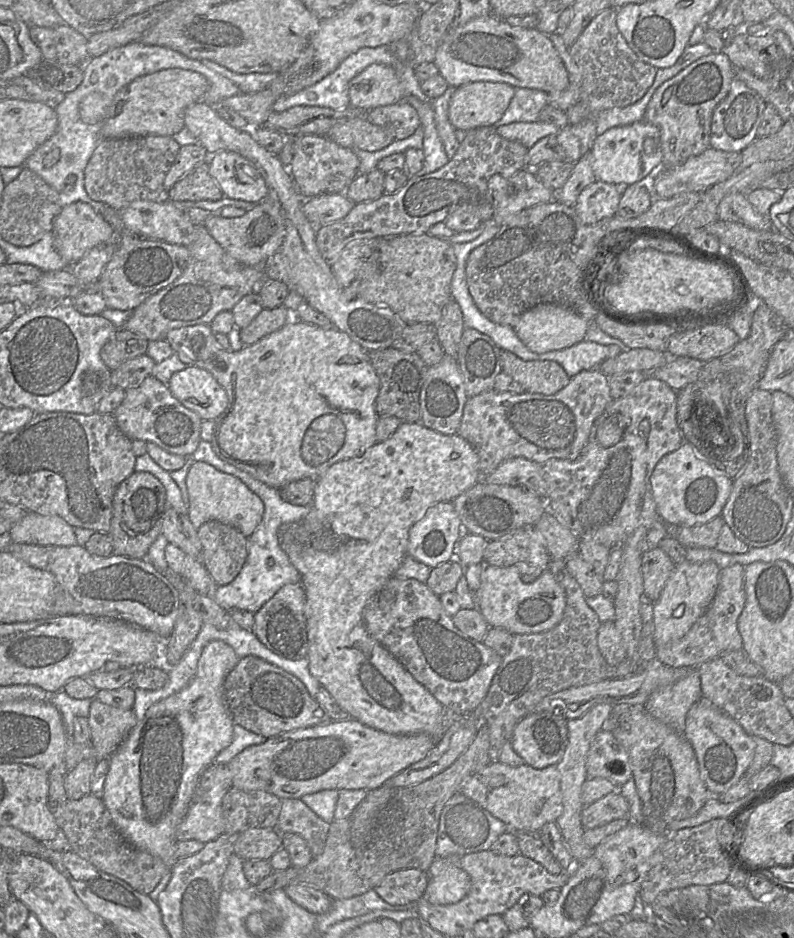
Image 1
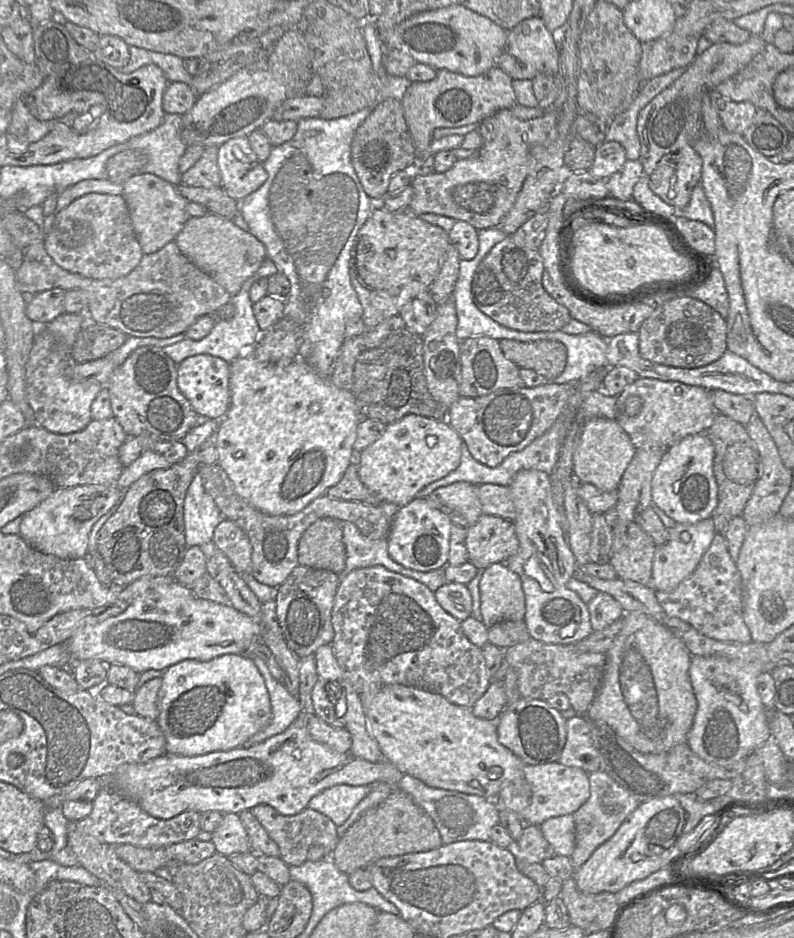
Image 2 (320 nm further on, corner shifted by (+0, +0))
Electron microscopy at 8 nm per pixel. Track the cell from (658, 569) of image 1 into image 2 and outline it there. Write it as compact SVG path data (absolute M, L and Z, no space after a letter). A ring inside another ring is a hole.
M614 521L609 563L619 578L650 585L656 545L636 521Z

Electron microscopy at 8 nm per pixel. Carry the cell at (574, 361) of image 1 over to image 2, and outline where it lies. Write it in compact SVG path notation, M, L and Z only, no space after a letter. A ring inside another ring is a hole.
M591 330L583 334L536 333L520 334L508 331L506 339L517 341L560 340L567 349L567 363L564 371L553 381L555 384L577 383L598 368L608 368L606 360L607 340Z

